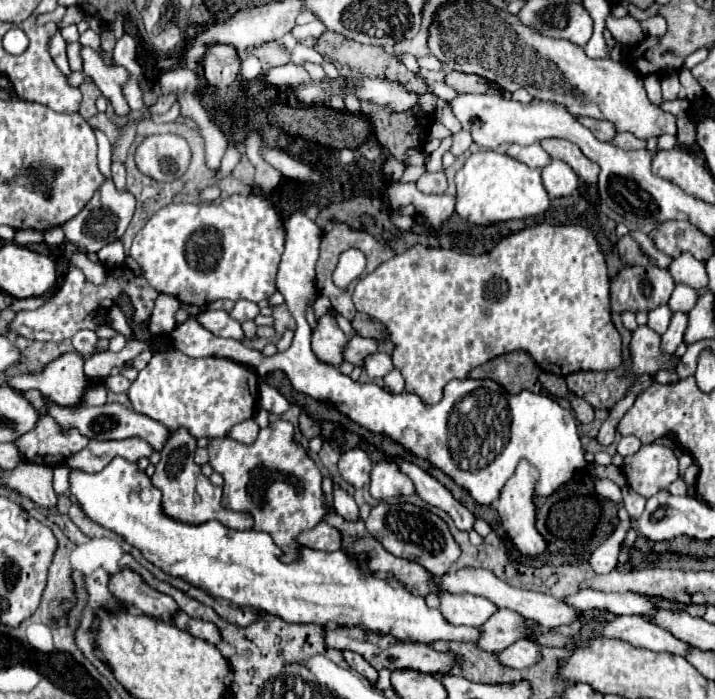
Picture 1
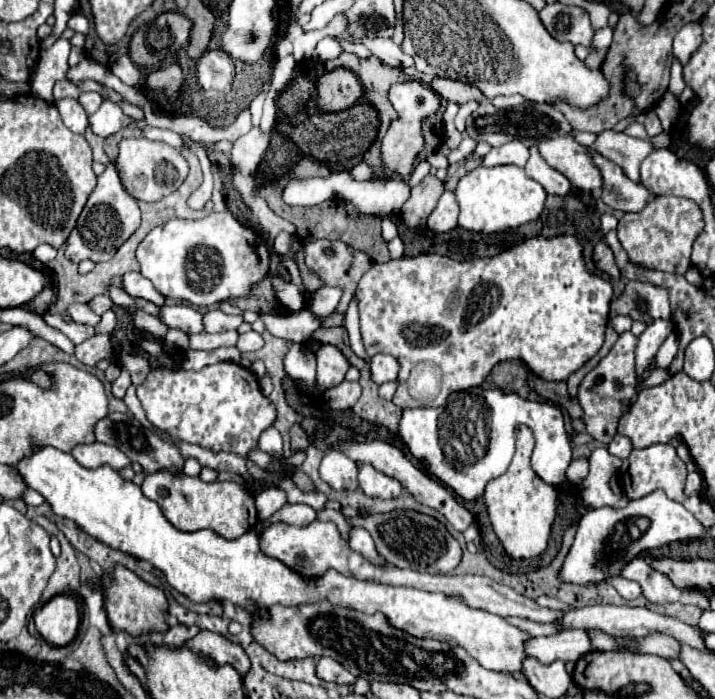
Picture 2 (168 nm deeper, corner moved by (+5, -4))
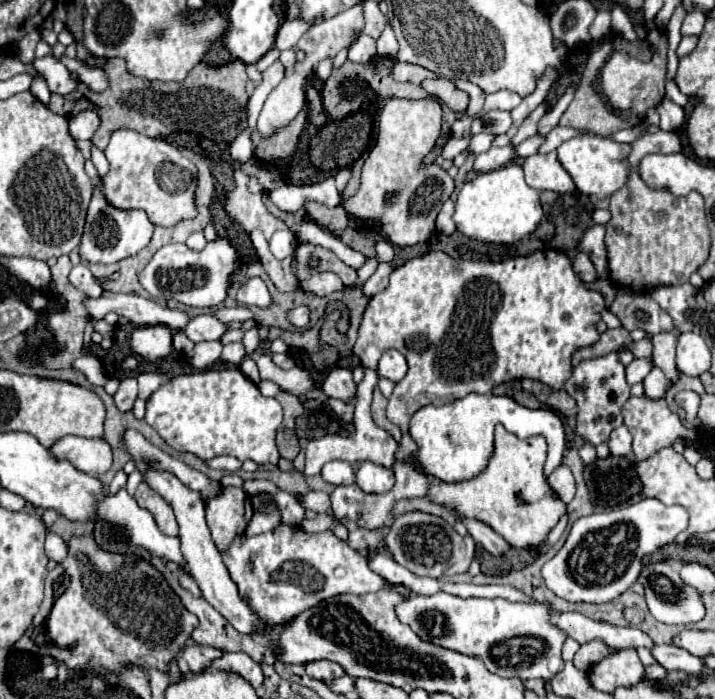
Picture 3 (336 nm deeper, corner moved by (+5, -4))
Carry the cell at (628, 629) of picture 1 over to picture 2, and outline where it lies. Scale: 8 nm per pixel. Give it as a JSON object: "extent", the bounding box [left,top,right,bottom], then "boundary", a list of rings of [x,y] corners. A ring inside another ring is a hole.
{"extent":[527,630,591,664],"boundary":[[[563,630],[557,636],[541,636],[527,642],[527,652],[541,664],[551,664],[555,660],[569,662],[579,660],[591,650],[591,642],[585,630]]]}

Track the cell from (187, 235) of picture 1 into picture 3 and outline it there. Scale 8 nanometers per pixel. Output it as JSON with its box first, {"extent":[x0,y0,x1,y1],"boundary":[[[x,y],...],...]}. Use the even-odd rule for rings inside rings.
{"extent":[139,236,241,306],"boundary":[[[215,236],[215,240],[207,242],[201,252],[187,248],[187,244],[165,244],[161,246],[145,270],[139,276],[141,286],[157,300],[177,300],[187,306],[217,306],[227,298],[227,290],[231,286],[229,278],[241,268],[239,252],[231,244],[229,238]]]}

